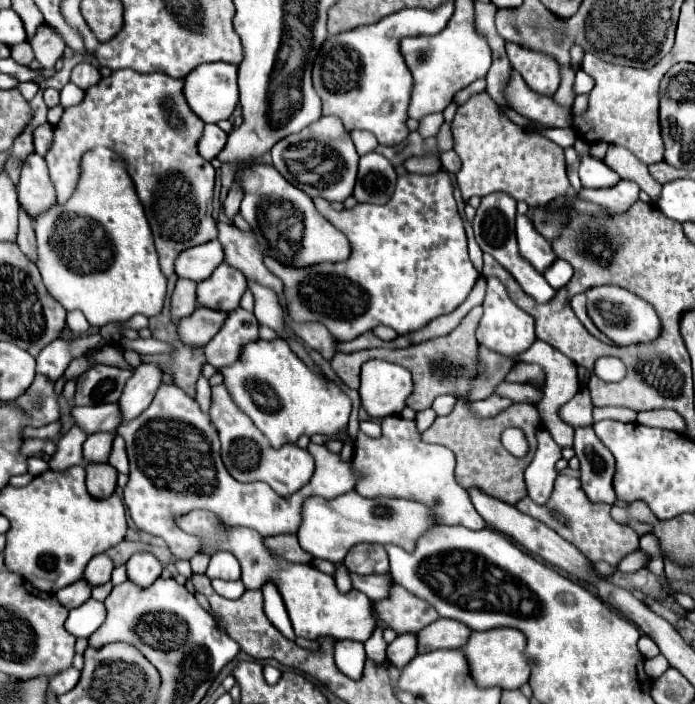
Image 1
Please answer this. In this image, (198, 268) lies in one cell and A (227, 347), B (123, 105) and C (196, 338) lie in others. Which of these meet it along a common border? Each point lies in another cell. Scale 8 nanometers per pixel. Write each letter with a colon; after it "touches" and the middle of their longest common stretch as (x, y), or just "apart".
A: apart
B: touches (188, 248)
C: apart

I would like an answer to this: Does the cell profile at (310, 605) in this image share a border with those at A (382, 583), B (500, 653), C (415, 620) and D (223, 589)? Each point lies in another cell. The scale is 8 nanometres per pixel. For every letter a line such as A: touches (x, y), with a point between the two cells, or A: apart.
A: touches (364, 593)
B: apart
C: touches (372, 612)
D: touches (243, 583)

